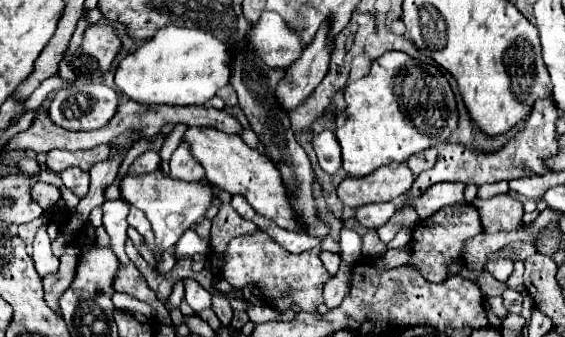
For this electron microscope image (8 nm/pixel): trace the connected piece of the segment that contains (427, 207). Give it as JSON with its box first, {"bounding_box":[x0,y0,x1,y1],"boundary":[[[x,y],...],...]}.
{"bounding_box":[414,183,464,219],"boundary":[[[436,183],[428,187],[428,191],[424,191],[424,195],[420,195],[414,205],[420,219],[428,219],[436,211],[440,211],[440,207],[464,203],[464,189],[464,183]]]}

